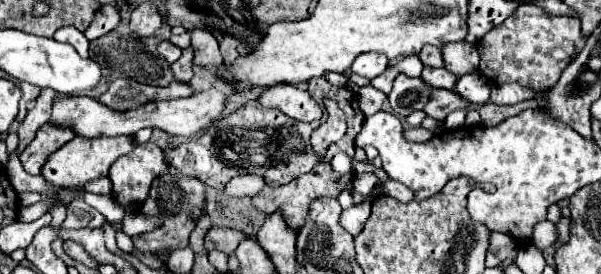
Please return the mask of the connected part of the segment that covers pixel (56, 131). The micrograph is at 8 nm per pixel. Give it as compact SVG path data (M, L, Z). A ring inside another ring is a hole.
M44 124L36 132L36 138L20 154L20 162L22 162L24 170L32 176L40 174L40 164L44 164L44 160L52 152L56 152L56 148L62 148L72 138L74 138L72 132L64 132L64 128L48 128L48 124Z

